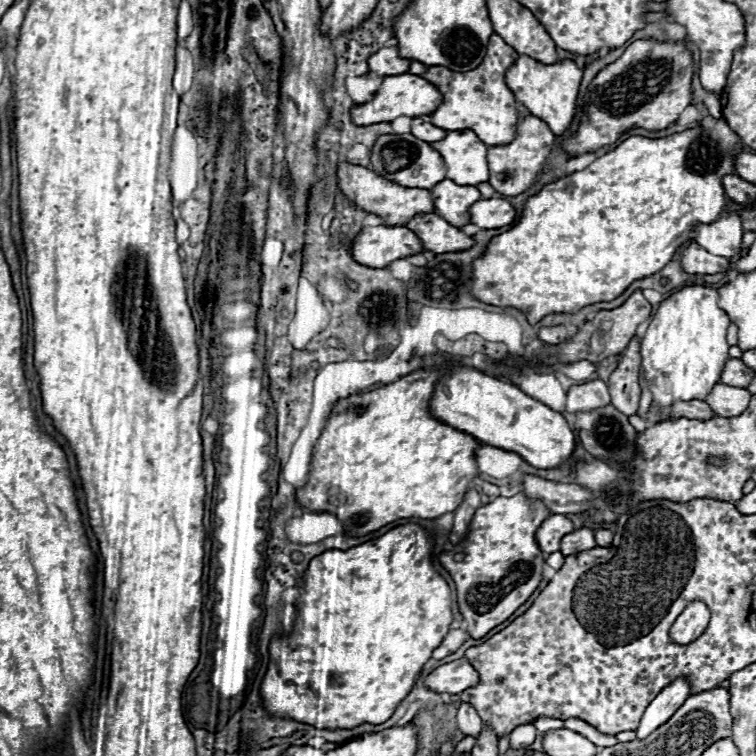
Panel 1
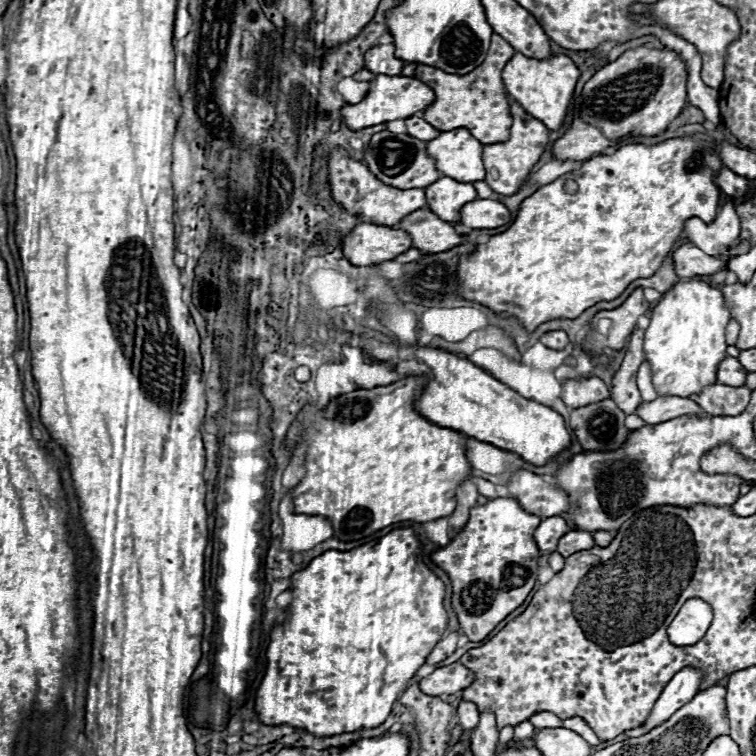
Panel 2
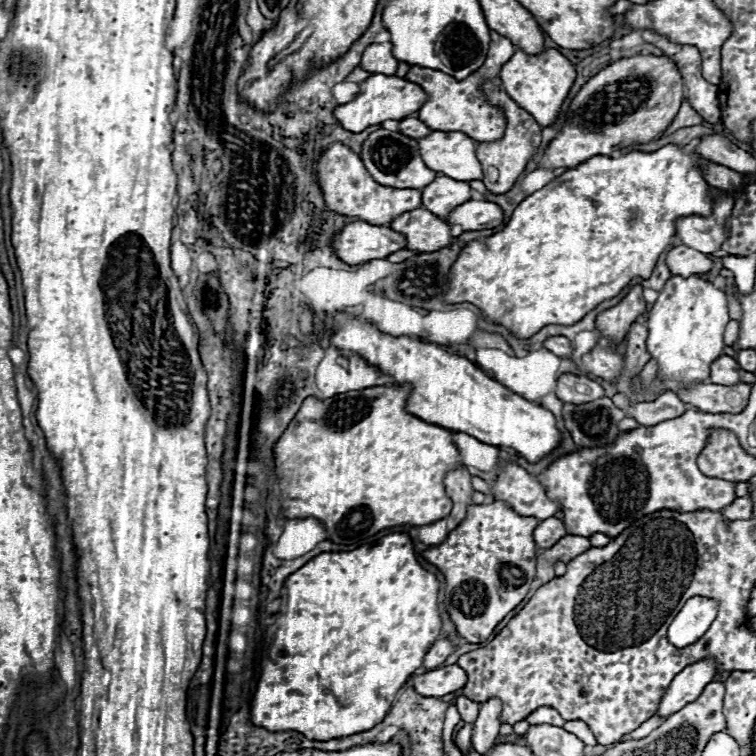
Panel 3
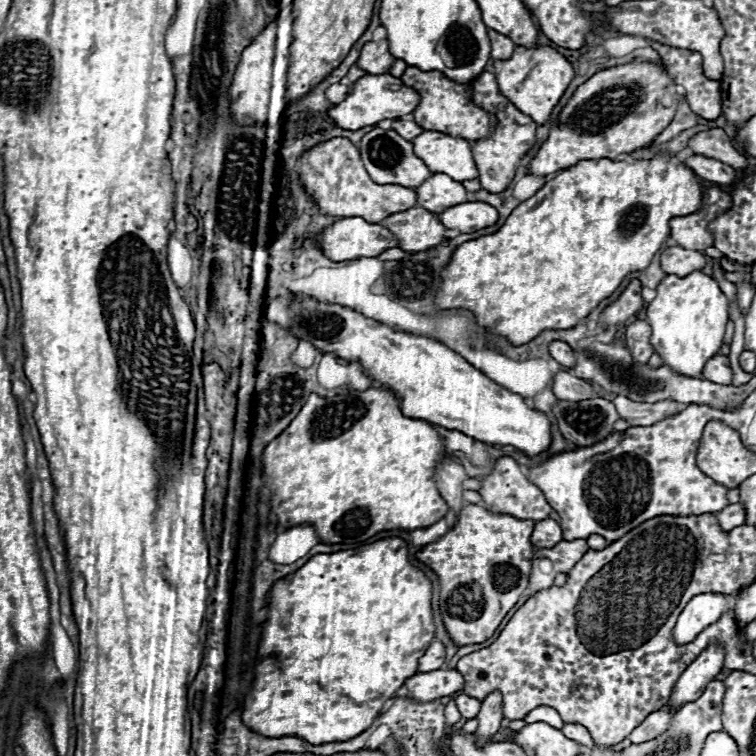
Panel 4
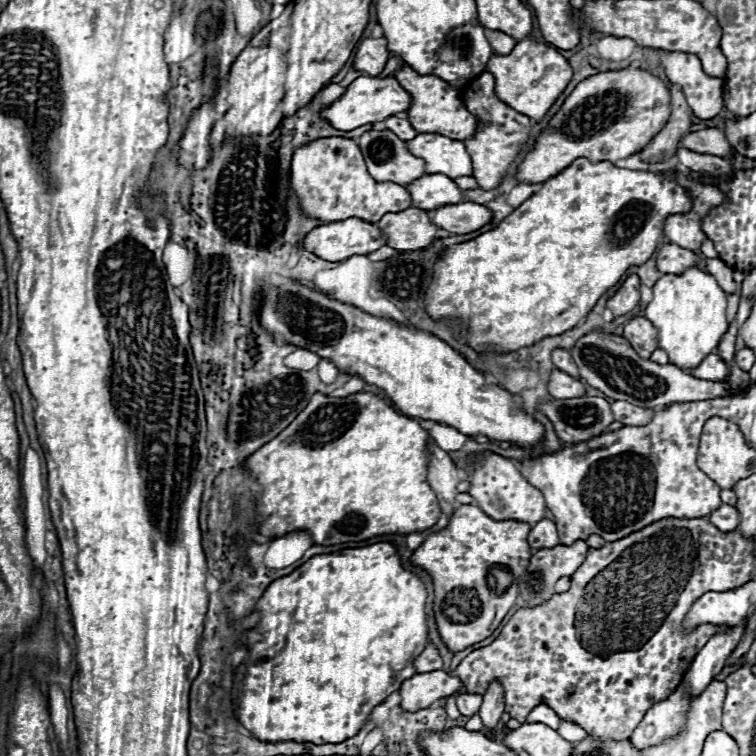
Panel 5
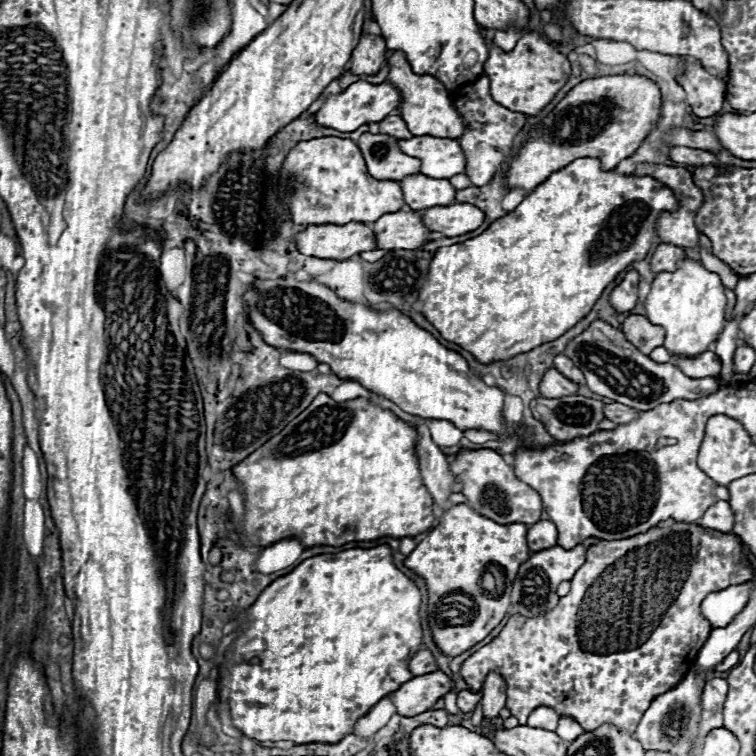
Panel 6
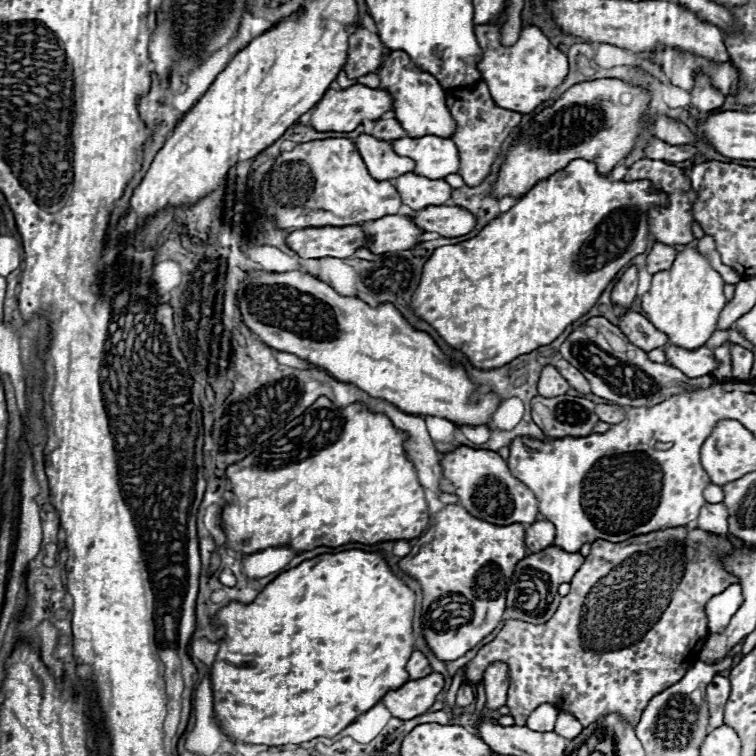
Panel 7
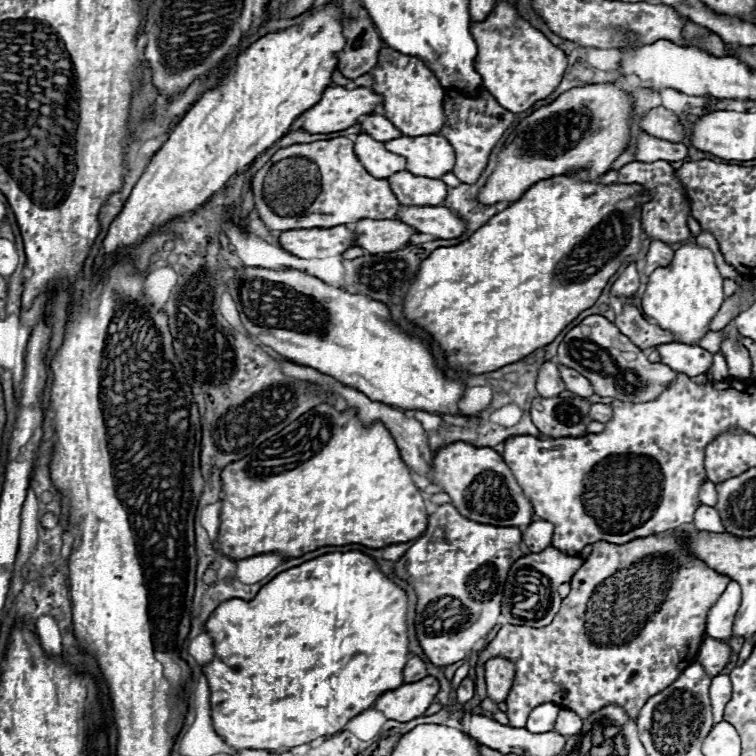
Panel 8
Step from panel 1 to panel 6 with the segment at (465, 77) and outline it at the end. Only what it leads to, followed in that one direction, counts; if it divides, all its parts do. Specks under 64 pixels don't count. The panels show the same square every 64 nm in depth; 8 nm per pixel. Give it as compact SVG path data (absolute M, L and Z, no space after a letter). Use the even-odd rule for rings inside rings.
M508 28L508 30L494 30L494 32L492 32L492 40L494 40L494 42L496 42L504 52L512 50L512 48L516 46L518 38L520 38L520 32L518 32L516 28ZM394 52L388 58L390 72L386 76L386 82L394 84L400 90L402 102L400 102L400 116L406 122L406 128L414 136L438 136L438 138L458 138L464 132L464 120L456 114L452 100L448 96L448 90L444 84L430 74L414 74L410 70L410 64L404 56L404 52Z

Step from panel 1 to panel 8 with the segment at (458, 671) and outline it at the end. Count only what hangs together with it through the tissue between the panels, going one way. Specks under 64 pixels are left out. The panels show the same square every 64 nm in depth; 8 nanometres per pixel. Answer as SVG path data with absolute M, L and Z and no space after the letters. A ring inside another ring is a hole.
M426 676L412 684L402 684L396 690L384 692L376 702L374 708L380 710L386 720L398 720L408 722L412 718L418 718L426 712L426 708L432 704L440 684L436 678Z

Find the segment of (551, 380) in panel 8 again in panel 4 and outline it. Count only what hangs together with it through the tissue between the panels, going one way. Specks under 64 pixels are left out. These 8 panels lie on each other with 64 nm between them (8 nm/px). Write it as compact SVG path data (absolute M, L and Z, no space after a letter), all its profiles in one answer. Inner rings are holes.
M562 370L556 372L554 376L552 392L558 400L570 400L570 402L580 402L596 396L590 382L584 382L582 378L576 378L570 372L562 372Z

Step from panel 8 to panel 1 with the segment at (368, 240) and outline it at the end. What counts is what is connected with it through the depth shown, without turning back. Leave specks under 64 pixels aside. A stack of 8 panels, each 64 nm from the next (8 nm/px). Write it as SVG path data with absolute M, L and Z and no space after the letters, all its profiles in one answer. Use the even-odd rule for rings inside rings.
M416 214L412 220L404 224L408 230L412 230L418 238L424 250L430 250L434 254L444 254L452 250L466 250L474 244L472 236L466 236L460 228L448 224L438 214Z

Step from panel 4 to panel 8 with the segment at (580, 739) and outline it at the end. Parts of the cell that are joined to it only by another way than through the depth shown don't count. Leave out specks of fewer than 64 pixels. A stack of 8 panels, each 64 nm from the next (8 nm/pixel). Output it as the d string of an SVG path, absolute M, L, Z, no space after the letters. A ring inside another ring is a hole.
M560 710L558 714L558 722L556 722L556 732L564 734L564 736L572 736L576 734L576 730L580 730L582 726L582 718L572 712L572 710Z

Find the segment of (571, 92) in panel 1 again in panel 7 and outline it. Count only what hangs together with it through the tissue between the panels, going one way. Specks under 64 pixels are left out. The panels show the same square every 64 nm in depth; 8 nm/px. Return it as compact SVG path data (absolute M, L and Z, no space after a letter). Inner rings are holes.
M502 14L498 20L490 24L474 26L474 34L482 48L482 60L478 62L478 70L482 72L482 78L488 84L490 94L500 108L528 114L534 112L536 106L546 102L552 90L562 84L562 80L568 74L568 60L566 54L560 52L556 46L552 46L550 40L536 26L524 26L520 30L518 44L512 46L500 44L500 28L504 20L506 16Z

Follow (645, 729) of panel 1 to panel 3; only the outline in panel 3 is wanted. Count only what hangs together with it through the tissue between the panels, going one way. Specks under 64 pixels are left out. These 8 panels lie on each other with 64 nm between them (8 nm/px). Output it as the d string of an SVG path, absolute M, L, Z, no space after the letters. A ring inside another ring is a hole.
M704 658L696 664L686 666L680 674L676 674L676 678L672 680L668 692L664 694L658 714L674 714L676 710L680 710L680 706L686 706L688 702L694 702L704 686L708 682L712 682L716 674L716 662L712 658Z

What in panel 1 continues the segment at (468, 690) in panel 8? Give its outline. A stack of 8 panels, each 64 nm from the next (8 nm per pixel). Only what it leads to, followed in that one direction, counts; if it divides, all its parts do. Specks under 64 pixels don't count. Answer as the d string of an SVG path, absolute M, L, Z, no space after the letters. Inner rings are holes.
M462 702L458 706L456 724L458 724L458 728L462 730L464 736L476 736L482 730L482 720L480 720L478 712L470 704L466 704L466 702Z

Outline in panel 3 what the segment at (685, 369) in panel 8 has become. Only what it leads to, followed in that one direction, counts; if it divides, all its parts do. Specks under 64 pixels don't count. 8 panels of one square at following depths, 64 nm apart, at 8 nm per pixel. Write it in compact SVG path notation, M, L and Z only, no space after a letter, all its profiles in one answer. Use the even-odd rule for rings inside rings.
M720 356L710 366L710 382L724 382L724 386L732 386L740 382L738 362L732 356Z

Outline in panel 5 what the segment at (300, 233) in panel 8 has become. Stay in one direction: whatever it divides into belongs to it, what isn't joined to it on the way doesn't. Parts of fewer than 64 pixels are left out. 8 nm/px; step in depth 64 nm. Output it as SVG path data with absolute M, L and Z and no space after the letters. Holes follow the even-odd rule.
M360 218L316 226L304 236L304 250L328 260L340 262L352 254L370 254L386 244L380 230Z

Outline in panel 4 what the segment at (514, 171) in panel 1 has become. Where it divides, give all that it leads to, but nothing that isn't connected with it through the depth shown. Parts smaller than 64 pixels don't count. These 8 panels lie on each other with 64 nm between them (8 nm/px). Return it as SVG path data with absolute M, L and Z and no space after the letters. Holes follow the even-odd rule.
M484 70L472 82L472 102L478 108L486 110L488 114L494 114L498 120L498 124L492 128L490 136L474 140L474 142L470 142L470 146L472 146L472 156L474 156L474 162L478 168L478 180L480 180L482 188L488 192L502 192L512 182L514 170L516 170L516 164L520 162L520 158L534 146L534 142L536 142L534 134L536 134L538 124L532 118L528 118L526 114L522 114L520 110L516 110L516 106L512 106L500 94L494 74L488 70Z

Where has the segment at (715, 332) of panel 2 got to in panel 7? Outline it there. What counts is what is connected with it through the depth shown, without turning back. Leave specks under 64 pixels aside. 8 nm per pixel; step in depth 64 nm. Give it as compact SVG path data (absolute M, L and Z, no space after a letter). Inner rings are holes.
M684 248L676 254L670 270L660 270L652 276L650 290L642 296L642 310L656 328L668 334L668 344L694 350L704 346L704 342L716 332L720 310L726 304L722 286L724 280L710 266L706 256L696 248Z

